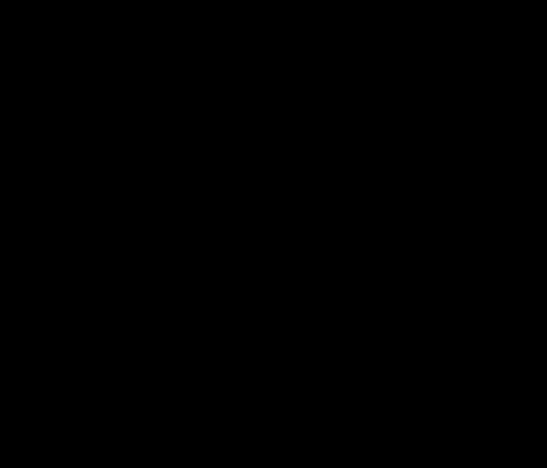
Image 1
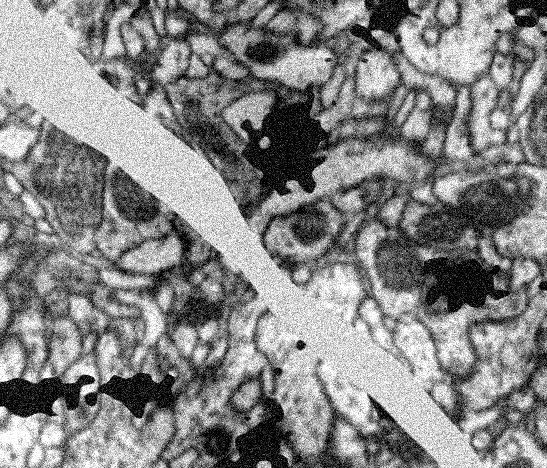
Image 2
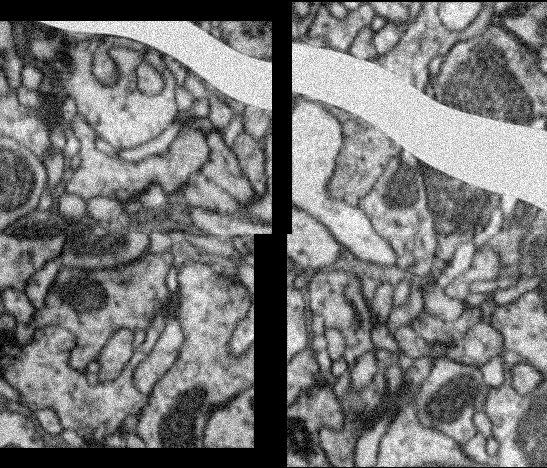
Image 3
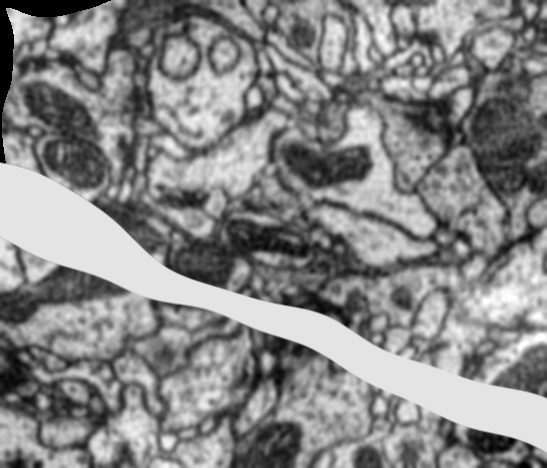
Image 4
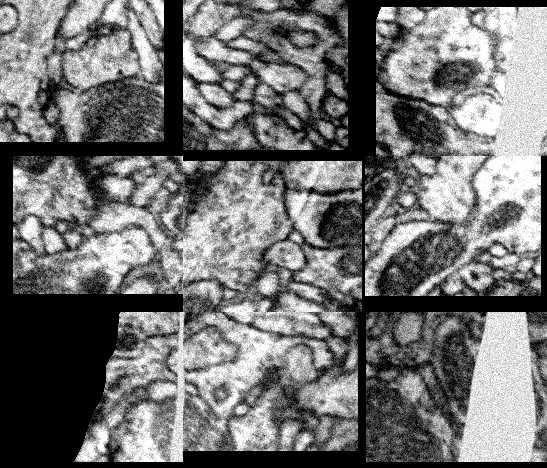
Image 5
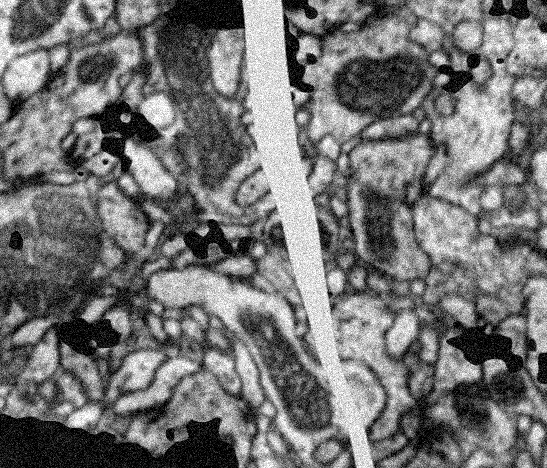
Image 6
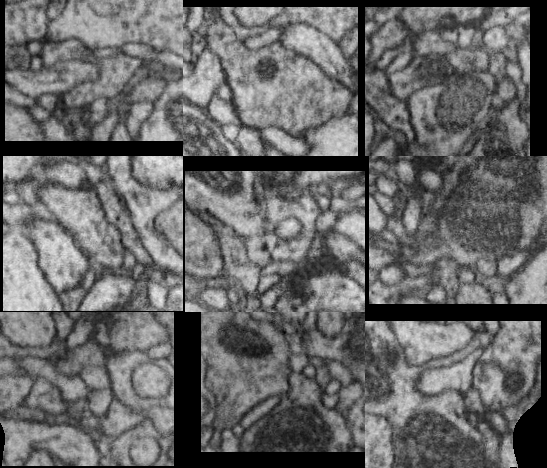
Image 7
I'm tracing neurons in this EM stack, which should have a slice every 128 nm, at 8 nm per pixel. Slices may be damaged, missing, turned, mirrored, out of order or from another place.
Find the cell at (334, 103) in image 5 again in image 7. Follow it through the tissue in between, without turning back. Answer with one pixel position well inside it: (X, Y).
(353, 40)

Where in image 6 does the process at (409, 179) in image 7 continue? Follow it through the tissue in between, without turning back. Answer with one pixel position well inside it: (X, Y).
(119, 318)

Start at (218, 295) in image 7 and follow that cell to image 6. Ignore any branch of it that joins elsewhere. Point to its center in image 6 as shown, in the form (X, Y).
(377, 284)

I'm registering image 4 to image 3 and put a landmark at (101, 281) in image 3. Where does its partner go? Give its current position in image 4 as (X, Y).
(177, 338)

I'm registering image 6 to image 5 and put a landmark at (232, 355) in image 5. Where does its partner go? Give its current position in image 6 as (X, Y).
(479, 112)

